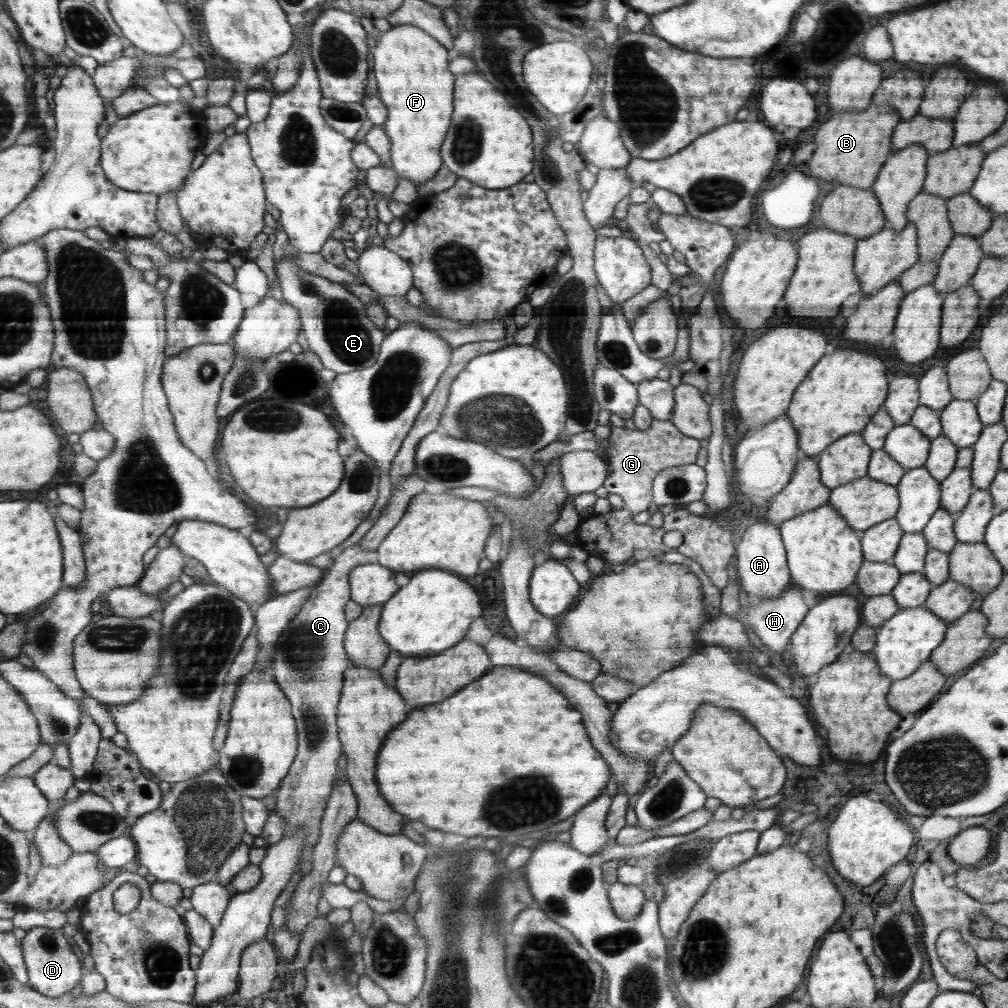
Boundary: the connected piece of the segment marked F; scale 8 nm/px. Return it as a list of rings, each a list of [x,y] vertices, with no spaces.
[[[411,24],[393,25],[390,30],[380,32],[373,43],[371,59],[374,60],[374,76],[378,85],[378,96],[387,108],[387,121],[383,129],[391,140],[392,167],[402,179],[411,180],[416,188],[428,182],[438,168],[442,166],[440,146],[446,136],[452,118],[452,98],[455,87],[455,78],[448,70],[446,48],[430,33]]]

